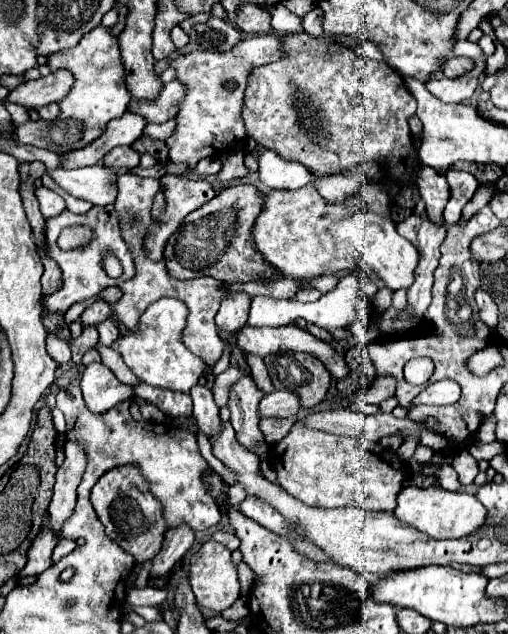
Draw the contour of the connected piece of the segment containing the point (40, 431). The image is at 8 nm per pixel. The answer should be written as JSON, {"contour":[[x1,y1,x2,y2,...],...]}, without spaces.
{"contour":[[42,407,36,419,36,427,28,445,28,453,22,457,20,463,24,465,36,465,40,471,40,487,38,487,38,497,36,497,36,507,32,507,32,519,40,523,42,515,48,509,50,497,52,497,52,487,54,487,54,475,56,475,56,429,52,425,52,415,48,407]]}

